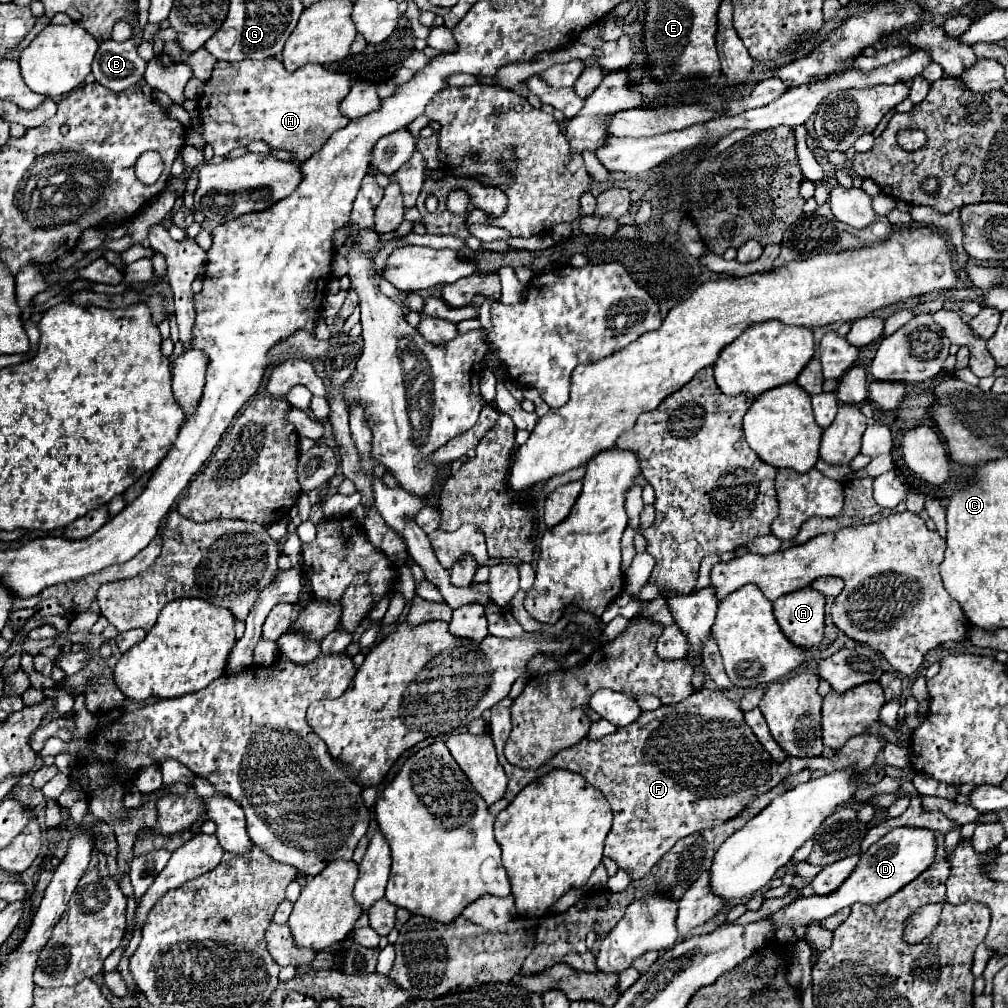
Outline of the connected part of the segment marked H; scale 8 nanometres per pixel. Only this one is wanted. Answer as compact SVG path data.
M276 58L242 60L236 64L216 62L212 78L206 82L204 94L198 100L204 140L214 148L216 156L262 140L270 148L290 152L302 164L338 128L350 122L338 108L350 88L352 80L348 74L332 72L320 64L308 64L296 72L288 72Z

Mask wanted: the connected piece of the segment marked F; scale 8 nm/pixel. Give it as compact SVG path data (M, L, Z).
M704 688L678 704L662 706L654 712L642 712L636 724L630 724L628 728L618 728L618 732L612 736L606 736L600 740L584 738L580 744L558 752L548 764L544 764L538 770L522 770L518 766L512 766L504 756L504 744L508 740L508 728L510 728L510 706L512 706L512 698L508 696L492 708L492 718L490 718L490 736L496 744L498 760L504 766L508 776L508 788L504 798L510 802L524 786L528 786L536 778L542 778L550 770L570 770L584 776L584 780L590 786L598 788L606 796L614 812L614 824L610 834L606 836L604 856L612 858L618 864L618 868L630 874L632 880L644 878L650 872L650 868L678 840L698 830L720 826L726 820L738 816L756 796L778 786L786 776L796 774L800 770L824 770L828 774L840 768L852 768L852 764L856 764L856 772L864 772L866 768L872 766L872 762L876 760L876 754L886 746L886 740L882 736L862 734L848 740L848 744L844 744L844 748L840 748L832 758L822 758L822 756L786 758L782 764L776 764L772 756L768 756L764 746L756 740L748 724L744 722L742 710L730 698L726 698L724 692L714 688Z

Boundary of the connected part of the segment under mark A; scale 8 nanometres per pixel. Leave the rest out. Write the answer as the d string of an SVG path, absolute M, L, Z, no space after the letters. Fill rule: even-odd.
M810 586L786 594L774 602L774 616L784 636L808 650L824 636L824 594Z

